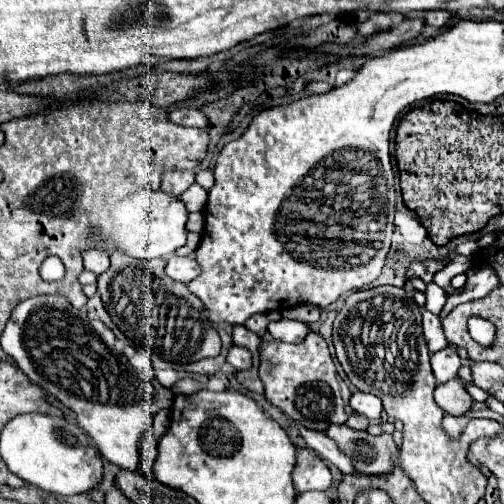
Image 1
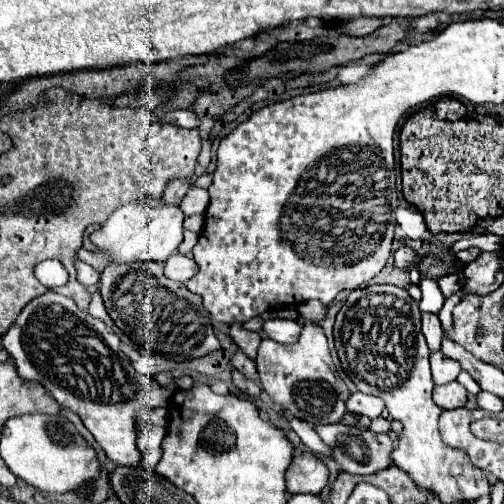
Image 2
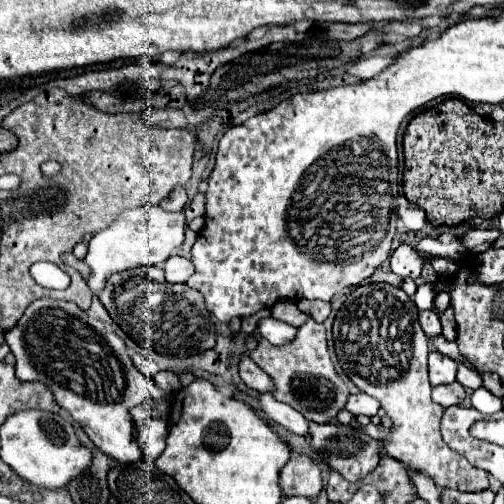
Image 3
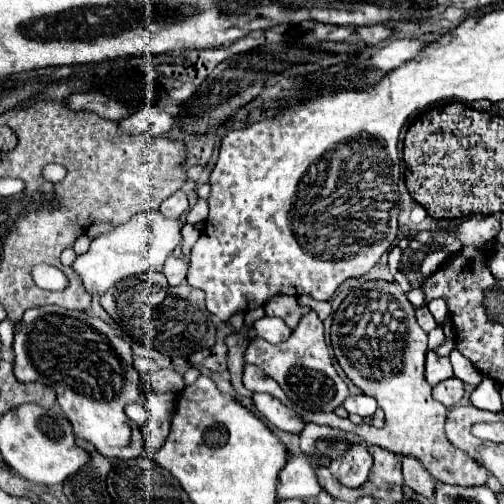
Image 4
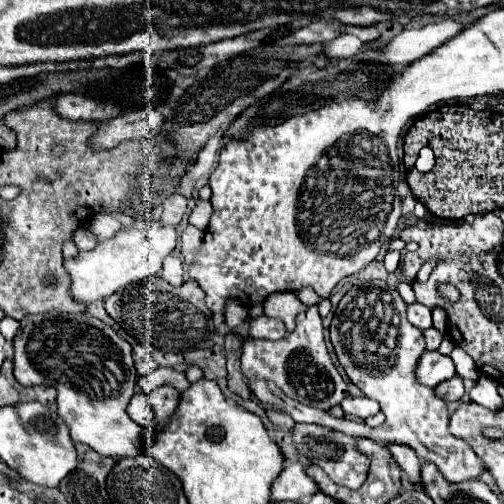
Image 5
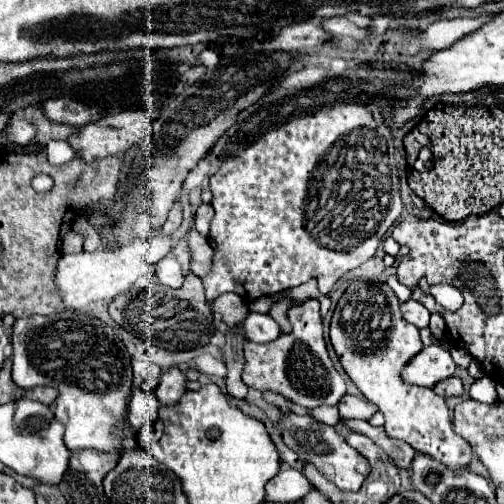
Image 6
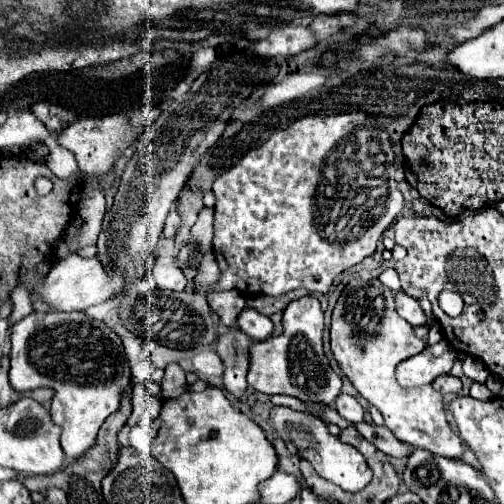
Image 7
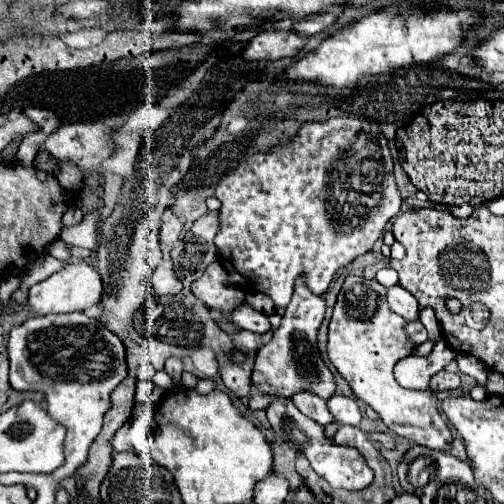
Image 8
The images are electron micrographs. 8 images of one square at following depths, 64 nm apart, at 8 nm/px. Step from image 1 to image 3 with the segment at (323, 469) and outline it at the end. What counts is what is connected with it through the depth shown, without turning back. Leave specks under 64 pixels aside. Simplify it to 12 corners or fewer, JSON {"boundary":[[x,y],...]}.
{"boundary":[[292,456],[280,472],[284,496],[316,498],[324,488],[310,456]]}

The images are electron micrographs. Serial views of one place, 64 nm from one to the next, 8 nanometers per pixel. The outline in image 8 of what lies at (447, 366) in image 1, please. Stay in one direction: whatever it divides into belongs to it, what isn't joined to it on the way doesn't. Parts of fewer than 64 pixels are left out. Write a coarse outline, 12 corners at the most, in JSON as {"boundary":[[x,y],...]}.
{"boundary":[[438,342],[428,358],[406,356],[396,362],[400,386],[426,390],[456,352]]}

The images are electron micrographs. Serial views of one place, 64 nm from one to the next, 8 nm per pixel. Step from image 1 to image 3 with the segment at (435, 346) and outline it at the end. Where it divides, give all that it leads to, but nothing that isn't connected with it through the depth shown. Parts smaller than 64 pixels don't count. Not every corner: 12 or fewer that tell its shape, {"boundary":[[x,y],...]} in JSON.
{"boundary":[[434,310],[418,314],[428,338],[440,334],[440,316]]}

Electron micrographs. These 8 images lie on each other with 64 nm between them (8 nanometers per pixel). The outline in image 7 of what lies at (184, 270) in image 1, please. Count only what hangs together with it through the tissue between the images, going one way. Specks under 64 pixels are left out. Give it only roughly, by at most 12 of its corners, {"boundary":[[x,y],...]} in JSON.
{"boundary":[[158,256],[152,274],[160,290],[182,290],[186,278],[172,256]]}

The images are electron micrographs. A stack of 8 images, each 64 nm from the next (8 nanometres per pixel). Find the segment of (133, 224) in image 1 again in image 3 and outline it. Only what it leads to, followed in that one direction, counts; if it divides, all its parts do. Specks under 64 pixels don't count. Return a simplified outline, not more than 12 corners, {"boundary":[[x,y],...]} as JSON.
{"boundary":[[126,210],[82,258],[102,292],[116,272],[164,266],[184,242],[184,214]]}

